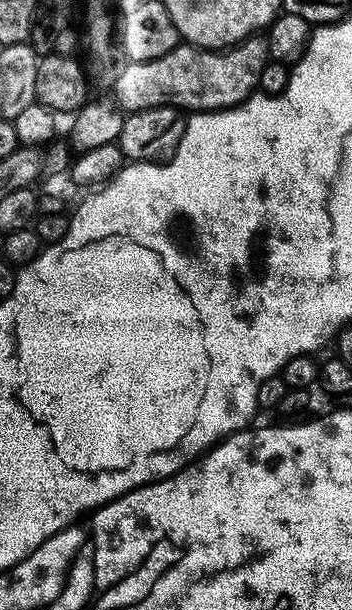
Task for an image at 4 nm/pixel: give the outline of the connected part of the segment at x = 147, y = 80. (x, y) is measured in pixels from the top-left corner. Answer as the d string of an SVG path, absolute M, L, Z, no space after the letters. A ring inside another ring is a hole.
M256 33L234 47L208 51L206 47L180 45L165 57L153 61L127 61L113 84L113 98L124 112L144 111L154 107L177 107L187 113L225 111L256 94L261 69L269 61L267 41Z

